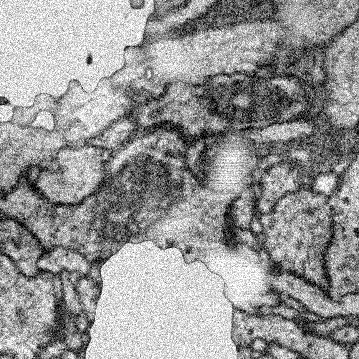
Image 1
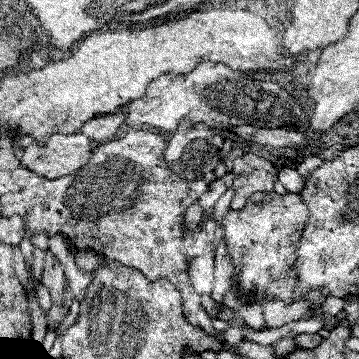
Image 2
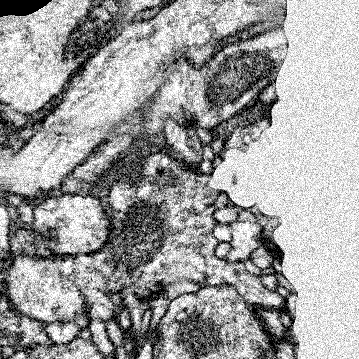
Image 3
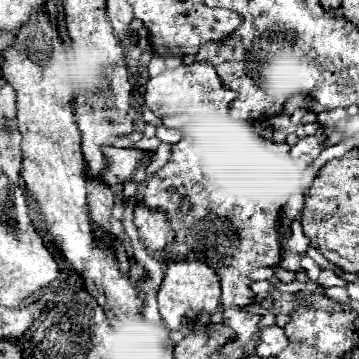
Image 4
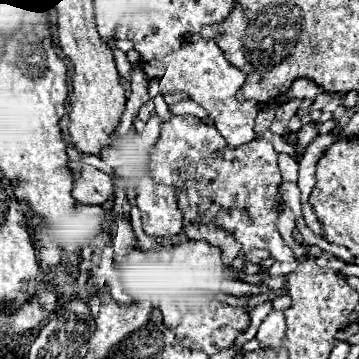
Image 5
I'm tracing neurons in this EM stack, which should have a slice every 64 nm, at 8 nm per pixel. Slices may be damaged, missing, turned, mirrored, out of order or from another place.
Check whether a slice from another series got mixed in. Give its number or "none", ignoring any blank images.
none

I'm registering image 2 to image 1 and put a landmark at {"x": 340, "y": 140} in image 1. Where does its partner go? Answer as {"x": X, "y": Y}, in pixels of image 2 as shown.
{"x": 307, "y": 151}

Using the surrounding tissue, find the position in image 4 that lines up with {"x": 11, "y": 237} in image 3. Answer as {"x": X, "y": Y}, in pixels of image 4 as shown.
{"x": 186, "y": 358}

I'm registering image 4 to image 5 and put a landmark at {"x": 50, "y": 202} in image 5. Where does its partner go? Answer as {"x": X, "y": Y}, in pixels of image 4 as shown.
{"x": 54, "y": 183}

